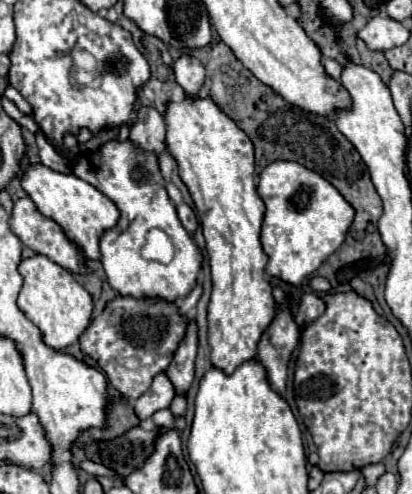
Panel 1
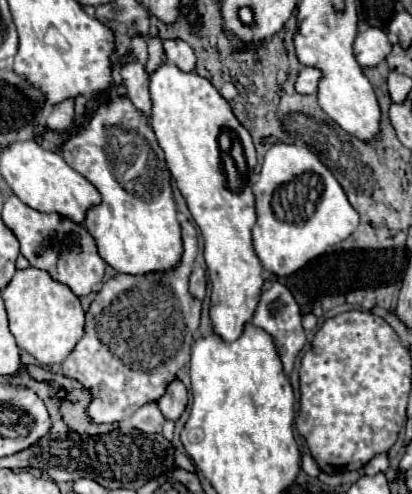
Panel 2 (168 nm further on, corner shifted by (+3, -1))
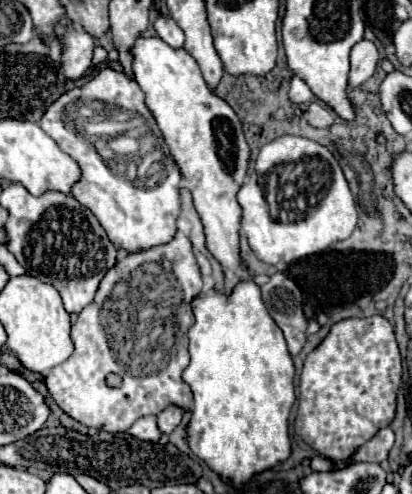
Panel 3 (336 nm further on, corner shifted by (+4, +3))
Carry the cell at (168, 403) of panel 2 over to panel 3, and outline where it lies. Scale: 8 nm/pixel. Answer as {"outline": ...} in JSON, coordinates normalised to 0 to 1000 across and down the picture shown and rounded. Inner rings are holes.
{"outline":[[[408,822],[393,838],[383,838],[379,854],[383,854],[383,866],[393,879],[417,879],[417,870],[437,858],[442,850],[442,834],[427,826],[427,822]]]}

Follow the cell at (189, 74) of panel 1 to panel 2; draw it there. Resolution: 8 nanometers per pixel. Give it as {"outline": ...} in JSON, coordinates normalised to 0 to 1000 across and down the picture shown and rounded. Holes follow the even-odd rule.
{"outline":[[[400,81],[396,85],[400,97],[400,117],[425,130],[439,146],[473,146],[478,134],[478,113],[464,101],[464,93],[444,81]]]}

